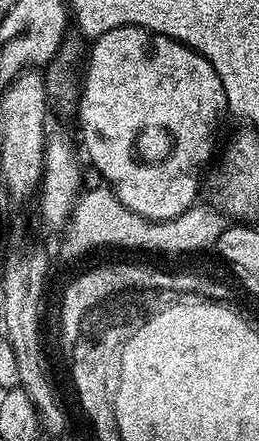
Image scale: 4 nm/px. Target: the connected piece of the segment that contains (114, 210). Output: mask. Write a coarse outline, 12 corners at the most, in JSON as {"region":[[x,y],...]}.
{"region":[[88,188],[66,223],[64,250],[129,246],[164,254],[211,251],[215,208],[165,222],[130,212]]}

